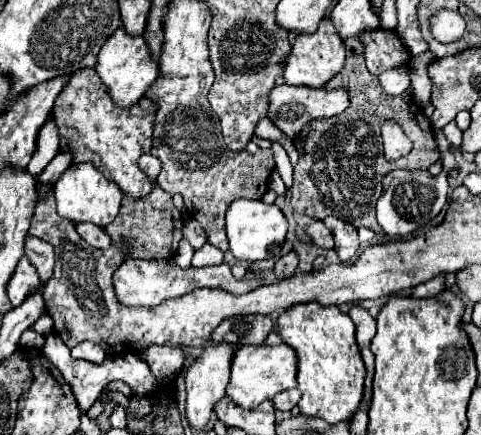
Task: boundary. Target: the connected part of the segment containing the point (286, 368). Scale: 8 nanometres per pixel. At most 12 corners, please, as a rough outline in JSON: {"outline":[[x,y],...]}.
{"outline":[[285,343],[243,345],[227,395],[255,409],[297,387],[297,355]]}

